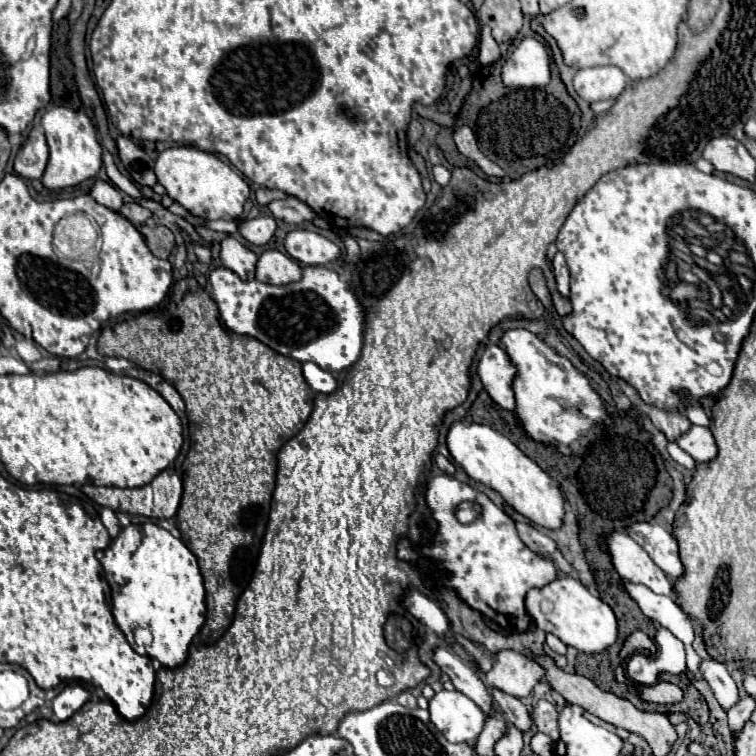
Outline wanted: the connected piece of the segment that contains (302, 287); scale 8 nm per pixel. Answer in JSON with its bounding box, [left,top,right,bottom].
[211,266,365,374]

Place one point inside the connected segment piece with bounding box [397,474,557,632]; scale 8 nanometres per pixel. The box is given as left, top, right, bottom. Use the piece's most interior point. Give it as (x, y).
(491, 569)

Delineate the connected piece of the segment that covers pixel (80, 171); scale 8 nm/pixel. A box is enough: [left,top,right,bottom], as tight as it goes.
[41,106,103,190]

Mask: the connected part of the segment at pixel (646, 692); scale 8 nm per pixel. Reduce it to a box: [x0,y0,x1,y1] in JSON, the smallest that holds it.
[637,682,683,704]

